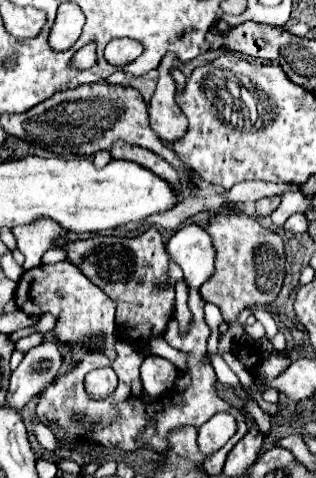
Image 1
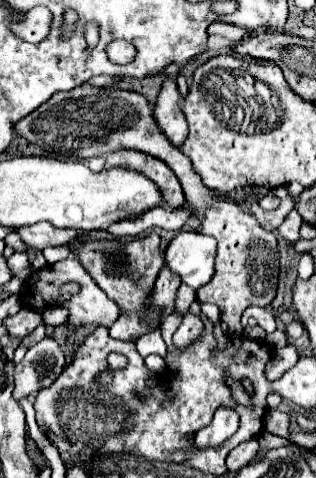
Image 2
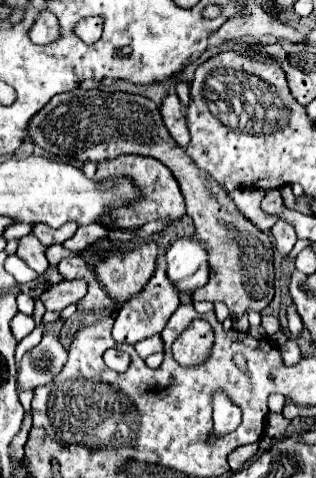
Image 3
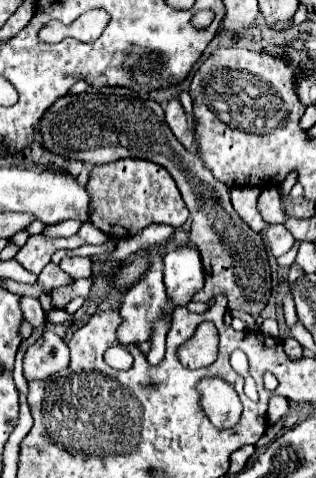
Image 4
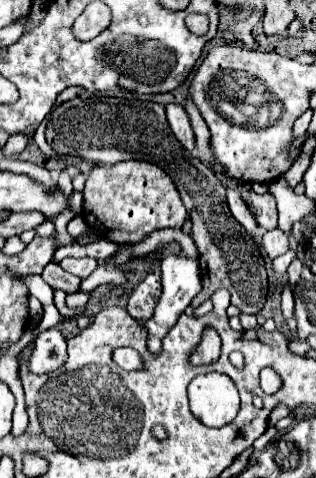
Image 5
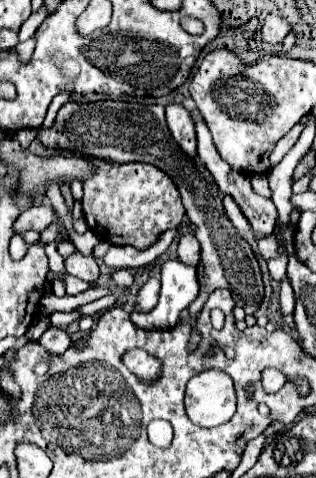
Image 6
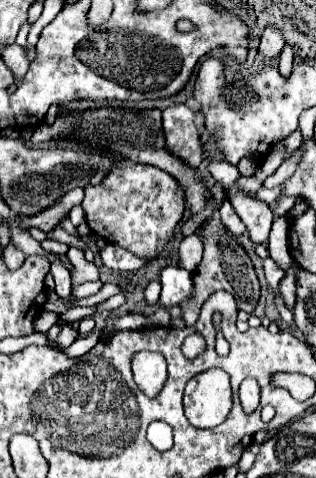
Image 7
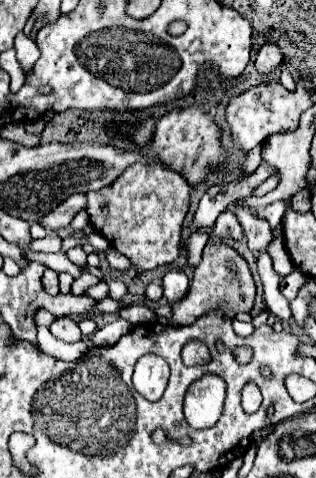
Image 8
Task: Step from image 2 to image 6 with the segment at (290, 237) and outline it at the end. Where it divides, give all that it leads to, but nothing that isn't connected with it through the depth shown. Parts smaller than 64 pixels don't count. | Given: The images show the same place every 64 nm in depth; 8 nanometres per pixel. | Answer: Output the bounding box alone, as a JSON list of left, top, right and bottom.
[258,232,282,260]

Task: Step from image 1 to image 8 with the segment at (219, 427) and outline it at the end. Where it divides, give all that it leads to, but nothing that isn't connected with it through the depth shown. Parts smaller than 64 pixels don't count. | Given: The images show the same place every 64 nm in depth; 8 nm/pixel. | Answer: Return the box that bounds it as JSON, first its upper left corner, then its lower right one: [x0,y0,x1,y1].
[184,374,226,430]

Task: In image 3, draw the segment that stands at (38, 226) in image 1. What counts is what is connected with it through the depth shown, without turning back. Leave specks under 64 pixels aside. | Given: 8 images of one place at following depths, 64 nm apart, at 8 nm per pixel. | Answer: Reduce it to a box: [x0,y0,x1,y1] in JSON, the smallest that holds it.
[32,224,78,246]

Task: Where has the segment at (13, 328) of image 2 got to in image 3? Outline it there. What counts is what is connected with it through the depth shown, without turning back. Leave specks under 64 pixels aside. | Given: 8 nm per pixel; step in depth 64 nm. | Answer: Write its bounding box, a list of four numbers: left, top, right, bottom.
[10,312,36,340]

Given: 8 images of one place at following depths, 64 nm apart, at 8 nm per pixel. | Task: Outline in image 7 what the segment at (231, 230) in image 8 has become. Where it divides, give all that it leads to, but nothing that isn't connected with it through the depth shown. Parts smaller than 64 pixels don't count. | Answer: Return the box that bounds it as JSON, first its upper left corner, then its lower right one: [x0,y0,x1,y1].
[220,200,246,236]

